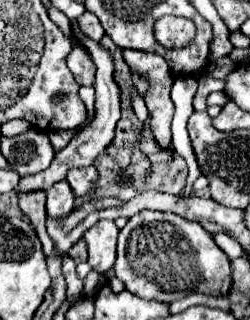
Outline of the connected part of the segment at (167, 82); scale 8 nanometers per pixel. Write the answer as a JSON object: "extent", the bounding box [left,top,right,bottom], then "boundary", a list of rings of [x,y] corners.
{"extent":[123,50,175,148],"boundary":[[[123,50],[123,60],[131,72],[147,78],[149,88],[143,94],[143,100],[151,114],[151,130],[157,144],[161,148],[167,148],[171,144],[171,120],[175,114],[175,104],[171,100],[173,78],[169,74],[169,68],[161,56],[139,50]]]}

